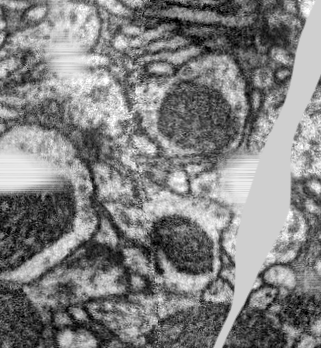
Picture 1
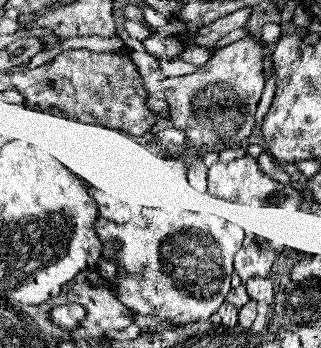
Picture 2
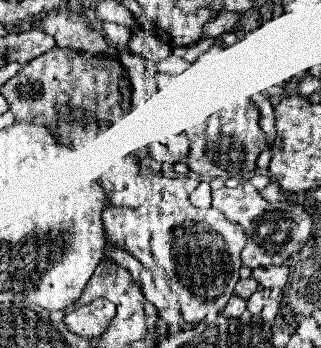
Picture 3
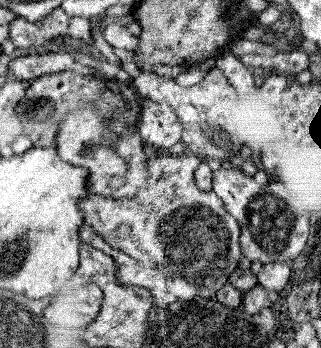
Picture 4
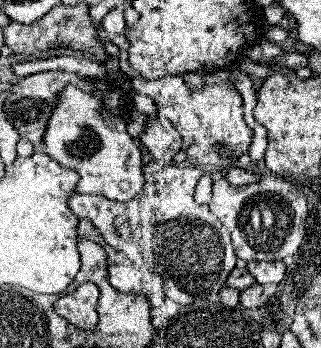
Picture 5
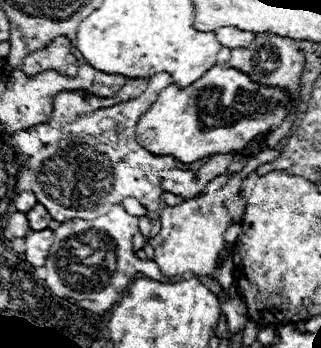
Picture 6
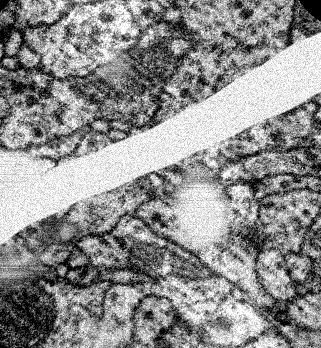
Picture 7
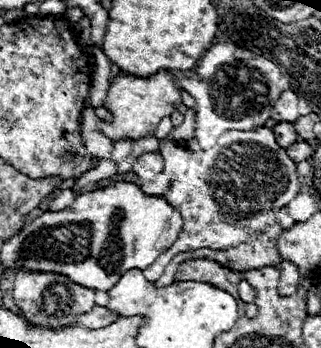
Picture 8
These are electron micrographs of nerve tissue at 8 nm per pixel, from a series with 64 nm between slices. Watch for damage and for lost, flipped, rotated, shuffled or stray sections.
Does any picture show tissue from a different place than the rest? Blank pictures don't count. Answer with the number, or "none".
7

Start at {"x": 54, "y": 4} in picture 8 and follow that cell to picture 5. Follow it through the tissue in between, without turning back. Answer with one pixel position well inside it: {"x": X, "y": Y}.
{"x": 273, "y": 15}

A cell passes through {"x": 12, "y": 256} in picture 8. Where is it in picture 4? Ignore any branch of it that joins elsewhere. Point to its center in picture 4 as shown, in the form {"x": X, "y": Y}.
{"x": 116, "y": 166}

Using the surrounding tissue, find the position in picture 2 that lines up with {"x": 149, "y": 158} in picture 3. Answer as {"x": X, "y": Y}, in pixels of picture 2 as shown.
{"x": 144, "y": 130}

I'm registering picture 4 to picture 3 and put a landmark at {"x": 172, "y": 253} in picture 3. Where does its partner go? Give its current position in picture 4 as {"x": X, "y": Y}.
{"x": 168, "y": 237}

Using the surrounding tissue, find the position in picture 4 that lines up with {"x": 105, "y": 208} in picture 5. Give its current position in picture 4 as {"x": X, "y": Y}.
{"x": 103, "y": 212}

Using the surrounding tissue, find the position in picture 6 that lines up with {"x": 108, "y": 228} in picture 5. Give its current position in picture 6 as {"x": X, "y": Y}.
{"x": 119, "y": 113}

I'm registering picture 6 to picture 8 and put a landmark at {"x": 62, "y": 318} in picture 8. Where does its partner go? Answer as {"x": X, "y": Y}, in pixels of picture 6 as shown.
{"x": 261, "y": 33}

